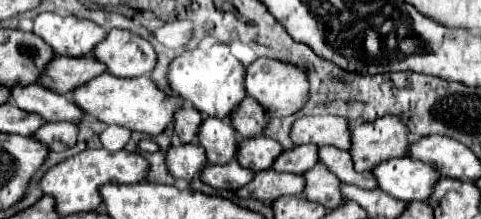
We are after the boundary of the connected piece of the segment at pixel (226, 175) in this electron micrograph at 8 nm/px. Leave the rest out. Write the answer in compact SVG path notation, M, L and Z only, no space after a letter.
M238 161L226 165L208 165L200 175L200 179L210 187L228 189L228 191L236 191L244 187L246 183L250 183L250 177L254 177L254 171L240 167Z

